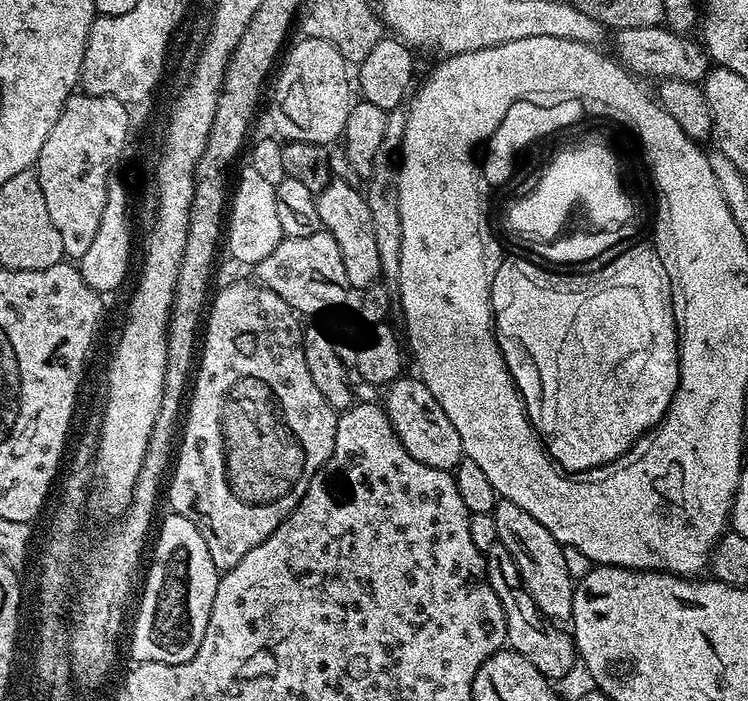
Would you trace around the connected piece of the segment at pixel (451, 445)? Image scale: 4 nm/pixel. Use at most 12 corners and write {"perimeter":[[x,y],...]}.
{"perimeter":[[401,375],[382,407],[406,454],[452,472],[462,438],[423,380]]}

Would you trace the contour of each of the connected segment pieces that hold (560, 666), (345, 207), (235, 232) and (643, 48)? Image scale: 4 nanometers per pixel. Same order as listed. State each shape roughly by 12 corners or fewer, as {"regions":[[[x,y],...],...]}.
{"regions":[[[510,550],[484,557],[507,647],[557,682],[577,667],[571,631],[548,620]],[[329,179],[320,227],[342,250],[349,289],[381,279],[365,193]],[[244,166],[226,248],[254,266],[285,239],[276,185]],[[667,26],[615,33],[633,76],[700,84],[710,57],[699,39]]]}

